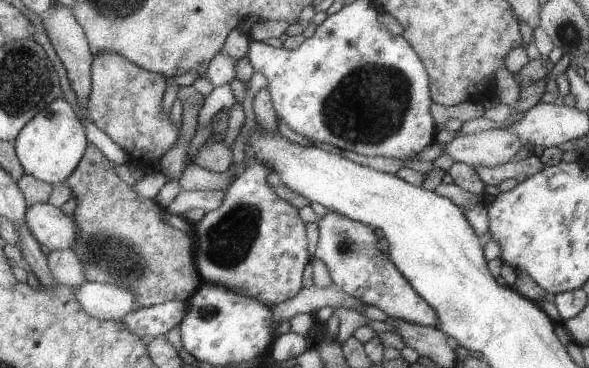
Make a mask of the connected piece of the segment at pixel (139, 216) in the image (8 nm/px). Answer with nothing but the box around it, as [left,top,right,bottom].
[65,142,202,308]

